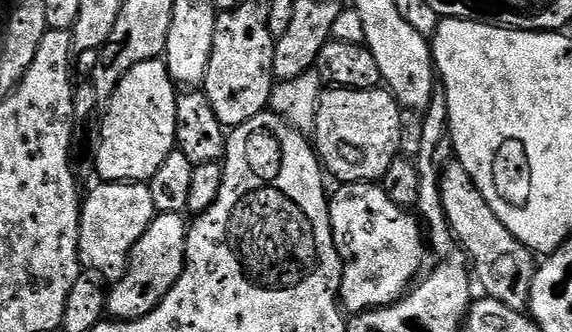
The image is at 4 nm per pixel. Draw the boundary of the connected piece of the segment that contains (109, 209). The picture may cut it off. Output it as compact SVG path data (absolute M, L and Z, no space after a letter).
M102 181L97 185L99 187L92 188L90 196L87 194L82 201L78 259L87 272L95 271L90 273L103 275L109 281L117 281L126 271L136 241L144 237L144 229L148 229L156 212L152 205L152 193L145 182Z

